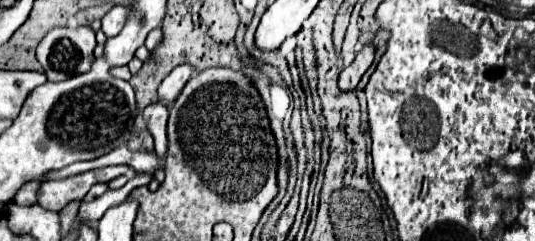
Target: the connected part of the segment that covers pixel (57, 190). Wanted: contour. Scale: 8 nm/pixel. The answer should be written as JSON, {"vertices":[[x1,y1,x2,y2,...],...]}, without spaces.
{"vertices":[[118,165,118,167,104,167,104,169,86,171,86,173,80,173,74,177,58,179,58,181,46,181,46,183,42,183,42,187,38,191,38,203,44,209,58,213,70,201,82,201,92,185,110,183,112,179,126,175,126,173,130,173,130,167]]}

